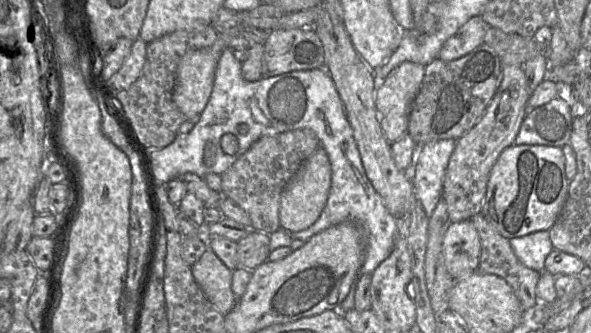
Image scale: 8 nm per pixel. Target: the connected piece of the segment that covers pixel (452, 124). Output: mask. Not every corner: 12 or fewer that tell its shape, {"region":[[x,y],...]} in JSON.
{"region":[[482,44],[434,59],[409,114],[415,144],[459,139],[502,79]]}

